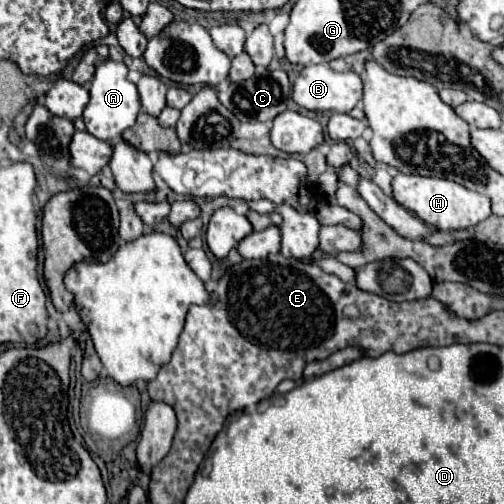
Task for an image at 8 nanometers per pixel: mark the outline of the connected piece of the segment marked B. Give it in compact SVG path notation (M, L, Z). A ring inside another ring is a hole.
M329 64L305 66L293 84L293 100L307 110L329 110L329 112L351 112L363 96L363 84L359 74L353 70L335 72Z

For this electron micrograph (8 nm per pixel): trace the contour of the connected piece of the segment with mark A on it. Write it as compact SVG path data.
M113 58L101 60L95 66L95 76L89 82L89 96L91 98L83 110L83 120L85 120L87 132L99 140L111 142L111 140L119 138L123 130L127 130L135 124L135 118L141 110L137 86L127 78L127 72L129 72L129 68L125 66L125 62L113 60Z

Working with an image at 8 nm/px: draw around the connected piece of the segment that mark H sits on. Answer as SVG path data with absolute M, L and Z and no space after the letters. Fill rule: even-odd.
M397 174L391 182L393 198L417 214L425 224L435 226L437 230L459 230L467 226L475 226L491 216L491 200L479 192L467 190L465 186L431 176L413 176L413 174Z

